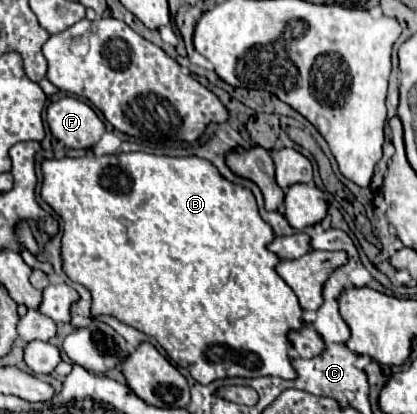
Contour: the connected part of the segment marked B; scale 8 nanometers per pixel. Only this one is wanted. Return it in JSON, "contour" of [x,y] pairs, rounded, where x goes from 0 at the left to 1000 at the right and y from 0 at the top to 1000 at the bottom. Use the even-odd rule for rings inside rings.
{"contour":[[[309,367],[309,372],[257,372],[257,377],[223,377],[223,382],[146,382],[146,386],[108,386],[103,391],[103,449],[98,449],[98,478],[156,531],[156,551],[151,551],[151,652],[156,662],[175,676],[175,681],[189,681],[199,686],[218,715],[223,715],[223,739],[218,739],[218,758],[223,763],[242,763],[242,758],[257,758],[257,763],[271,763],[281,768],[285,778],[305,783],[305,787],[319,787],[329,792],[333,802],[353,807],[353,812],[367,812],[386,836],[391,845],[400,850],[400,860],[424,879],[424,884],[439,884],[444,894],[458,899],[458,908],[477,923],[477,928],[501,928],[511,918],[530,918],[530,913],[621,913],[621,908],[669,908],[679,918],[707,918],[712,913],[712,899],[698,879],[698,860],[693,860],[693,841],[698,841],[698,826],[688,821],[688,802],[703,802],[703,797],[722,797],[727,792],[727,744],[717,739],[703,700],[679,681],[679,671],[669,671],[664,662],[664,638],[674,633],[674,623],[664,614],[655,614],[640,594],[650,589],[650,580],[659,575],[650,546],[640,536],[626,531],[621,512],[616,512],[616,493],[612,493],[612,478],[602,469],[597,454],[578,449],[578,444],[564,444],[564,440],[549,440],[544,430],[535,430],[525,420],[525,411],[501,391],[501,386],[487,386],[487,382],[472,382],[472,377],[453,377],[453,382],[410,382],[410,377],[372,377],[372,372],[348,372],[348,367]]]}

